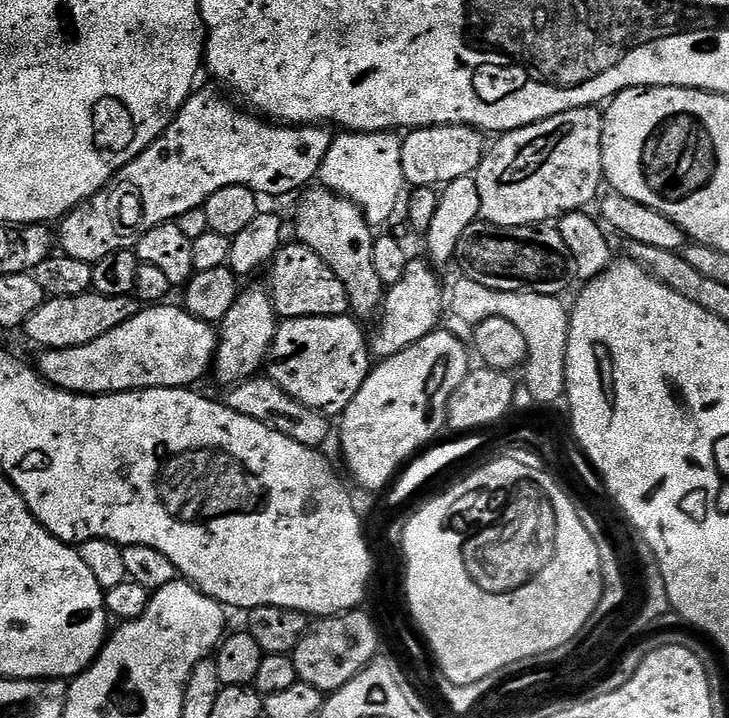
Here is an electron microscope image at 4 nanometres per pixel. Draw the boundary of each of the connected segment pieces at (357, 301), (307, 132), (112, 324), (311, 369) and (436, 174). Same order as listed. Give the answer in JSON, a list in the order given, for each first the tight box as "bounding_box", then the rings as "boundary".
[{"bounding_box":[296,190,386,317],"boundary":[[[327,190],[319,191],[305,202],[300,212],[300,221],[296,224],[299,243],[314,250],[314,254],[318,254],[318,258],[322,258],[322,262],[334,270],[338,282],[346,286],[348,307],[357,317],[367,312],[375,313],[383,305],[386,286],[382,278],[378,278],[378,270],[374,270],[372,261],[373,225],[369,224],[352,200]]]},{"bounding_box":[58,91,334,265],"boundary":[[[193,91],[188,101],[180,107],[180,113],[173,118],[172,125],[143,154],[116,173],[105,188],[92,195],[91,200],[79,208],[73,208],[59,221],[58,244],[64,247],[61,248],[63,255],[93,265],[119,248],[135,249],[136,243],[150,230],[160,224],[173,223],[186,214],[186,210],[204,207],[210,194],[226,186],[246,186],[261,197],[288,196],[319,177],[326,150],[330,150],[334,139],[327,127],[273,126],[255,115],[252,117],[244,112],[235,112],[226,101],[219,100],[212,92],[200,91]]]},{"bounding_box":[22,294,141,349],"boundary":[[[85,294],[74,298],[58,298],[53,296],[45,299],[34,314],[30,314],[28,321],[24,323],[22,332],[36,344],[41,344],[41,349],[73,348],[74,346],[86,346],[86,342],[94,342],[94,338],[102,338],[110,330],[122,326],[130,318],[134,318],[140,312],[141,301],[135,295],[131,296],[97,296]]]},{"bounding_box":[268,315,370,413],"boundary":[[[351,315],[285,319],[277,327],[272,349],[268,352],[268,379],[318,412],[343,413],[370,371],[370,340],[355,322]]]},{"bounding_box":[402,124,486,188],"boundary":[[[443,124],[437,128],[413,128],[403,137],[402,174],[412,188],[445,186],[456,178],[471,176],[486,155],[485,137],[463,124]]]}]

